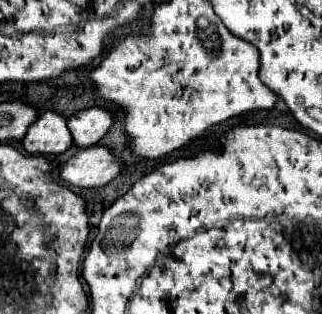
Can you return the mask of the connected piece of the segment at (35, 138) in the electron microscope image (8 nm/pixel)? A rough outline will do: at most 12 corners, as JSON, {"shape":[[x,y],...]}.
{"shape":[[44,112],[22,140],[30,154],[60,154],[74,140],[58,112]]}

